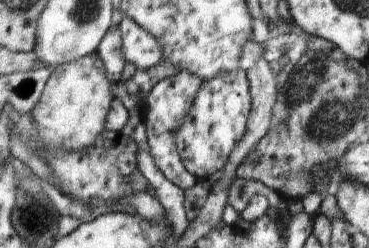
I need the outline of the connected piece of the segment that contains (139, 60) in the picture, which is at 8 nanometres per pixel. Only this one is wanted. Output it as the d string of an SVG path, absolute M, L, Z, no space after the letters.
M123 16L118 24L122 37L122 52L126 62L139 70L149 69L164 59L157 38L139 27L129 16Z

